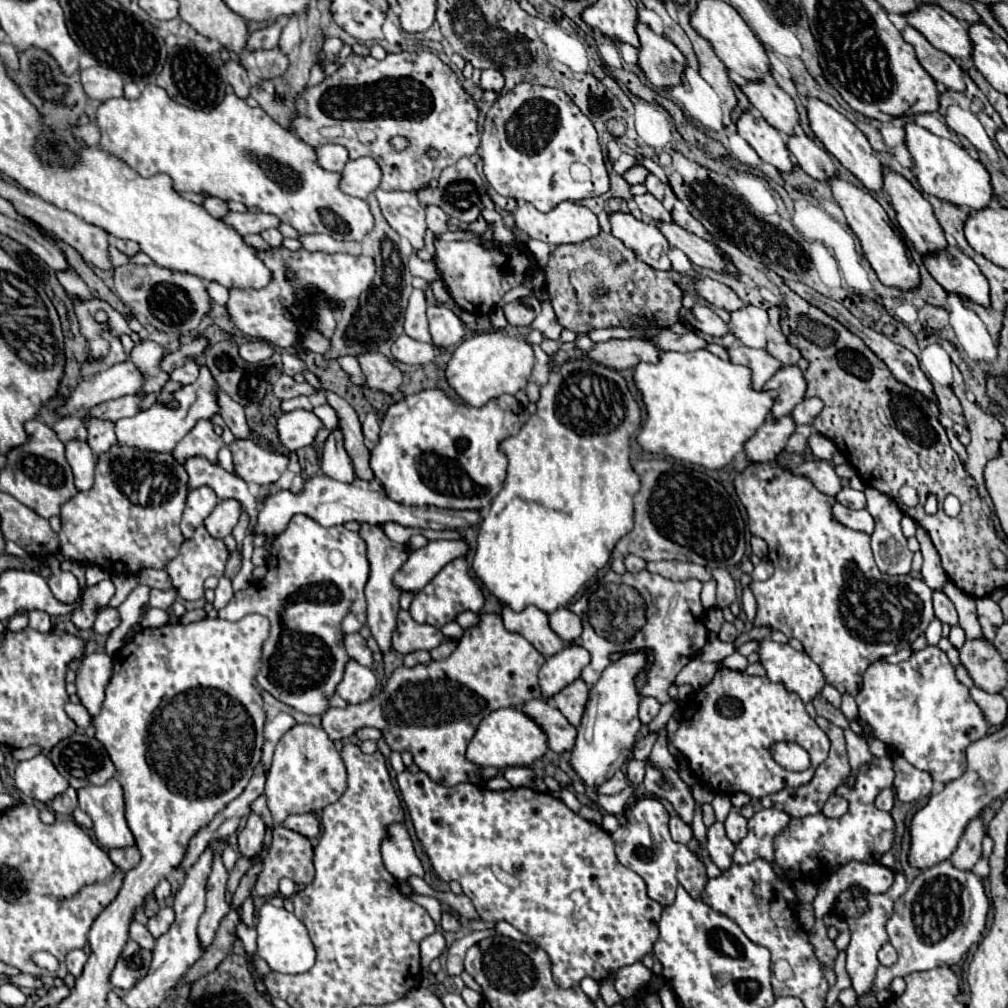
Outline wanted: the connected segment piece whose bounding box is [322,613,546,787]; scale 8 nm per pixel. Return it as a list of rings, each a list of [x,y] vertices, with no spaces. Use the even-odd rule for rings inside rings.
[[[478,613],[478,623],[468,627],[464,635],[458,639],[454,653],[444,661],[430,661],[428,665],[414,667],[398,667],[388,679],[386,687],[378,693],[376,699],[368,699],[356,705],[348,705],[344,709],[328,709],[322,715],[322,729],[328,733],[332,741],[348,739],[362,727],[376,727],[382,731],[388,747],[398,753],[412,753],[414,763],[424,771],[434,783],[454,787],[458,783],[482,783],[482,767],[474,765],[466,759],[466,747],[474,737],[480,721],[488,717],[492,711],[502,707],[518,707],[532,699],[546,701],[540,685],[538,671],[544,665],[546,657],[536,651],[522,635],[512,633],[504,627],[500,615],[494,613]]]

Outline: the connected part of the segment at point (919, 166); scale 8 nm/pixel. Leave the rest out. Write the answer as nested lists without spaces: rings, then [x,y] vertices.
[[[908,123],[904,129],[906,129],[906,147],[912,153],[918,183],[924,193],[950,201],[954,205],[966,205],[974,211],[986,209],[994,201],[990,173],[986,171],[986,167],[980,161],[972,159],[962,145],[958,145],[950,139],[938,137],[916,123]]]

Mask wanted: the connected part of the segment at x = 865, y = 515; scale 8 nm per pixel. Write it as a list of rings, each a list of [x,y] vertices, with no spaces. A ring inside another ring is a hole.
[[[836,503],[834,505],[834,517],[838,517],[838,521],[842,521],[842,525],[846,525],[850,529],[856,529],[856,531],[862,531],[868,535],[874,533],[876,523],[874,523],[874,517],[866,509],[854,511],[854,509],[848,509],[848,507]]]

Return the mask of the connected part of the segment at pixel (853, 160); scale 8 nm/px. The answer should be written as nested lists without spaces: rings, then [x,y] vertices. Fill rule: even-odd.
[[[806,97],[806,111],[808,111],[810,127],[812,127],[814,135],[822,141],[826,151],[832,153],[850,173],[854,173],[858,177],[858,181],[866,189],[880,191],[882,189],[882,163],[874,155],[874,149],[870,147],[870,143],[864,137],[864,133],[848,117],[844,117],[834,107],[830,107],[828,103],[824,103],[824,101],[816,99],[816,97]]]

